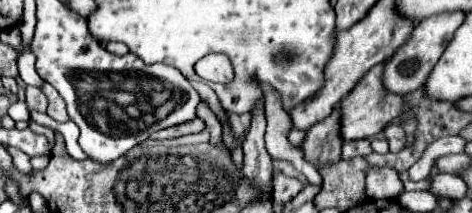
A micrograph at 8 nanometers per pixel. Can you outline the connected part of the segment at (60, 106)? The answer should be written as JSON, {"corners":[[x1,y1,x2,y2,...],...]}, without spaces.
{"corners":[[45,82,43,86,41,86,41,90,45,92,45,96,47,96,47,100,49,100,49,108,47,108,47,114,51,116,51,118,55,118,57,122,67,122,69,120,69,114,67,114,67,108,65,108,65,102,61,100,61,96,59,96,59,92,49,84,49,82]]}

